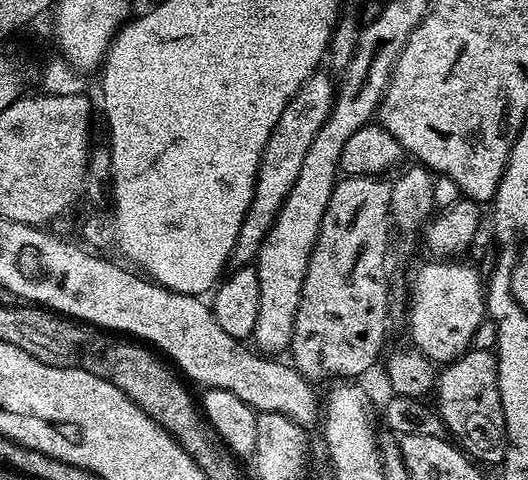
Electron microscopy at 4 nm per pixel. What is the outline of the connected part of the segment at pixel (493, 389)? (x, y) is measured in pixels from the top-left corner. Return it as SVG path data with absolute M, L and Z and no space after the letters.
M470 349L452 363L442 366L437 377L435 388L435 410L445 423L448 434L452 436L458 447L478 464L504 464L505 451L509 448L507 425L503 417L503 401L499 397L499 381L497 380L497 356L492 350Z

